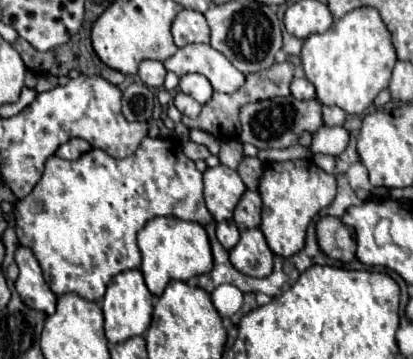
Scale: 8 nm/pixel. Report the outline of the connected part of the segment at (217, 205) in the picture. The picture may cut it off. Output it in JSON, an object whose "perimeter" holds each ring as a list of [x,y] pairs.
{"perimeter":[[[220,164],[204,172],[204,200],[216,222],[232,220],[234,208],[244,192],[246,186],[234,170]]]}

